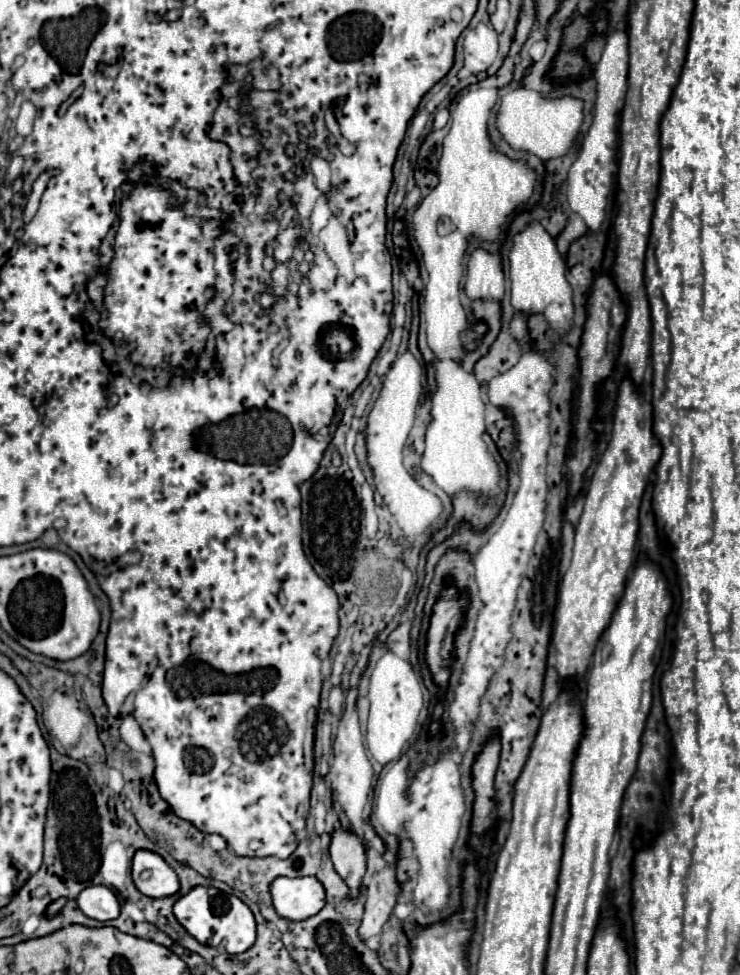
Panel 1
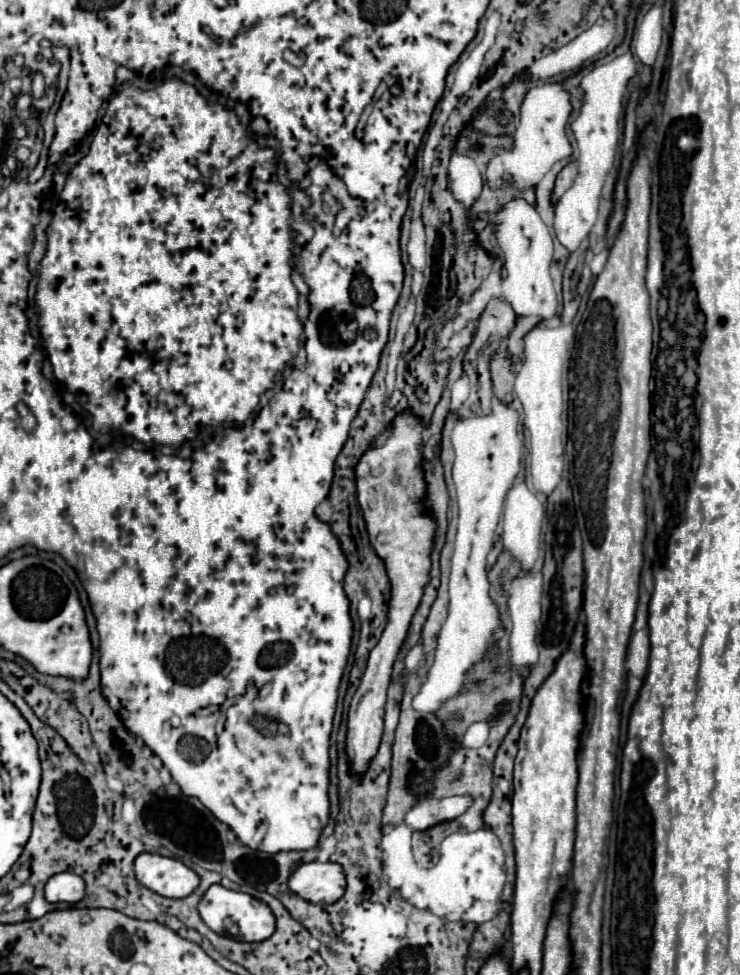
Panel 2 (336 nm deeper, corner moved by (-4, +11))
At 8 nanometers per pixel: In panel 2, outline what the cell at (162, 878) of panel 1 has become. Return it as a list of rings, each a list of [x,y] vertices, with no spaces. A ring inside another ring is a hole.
[[[149,852],[135,858],[135,876],[143,886],[165,898],[185,898],[199,886],[199,876],[183,862]]]

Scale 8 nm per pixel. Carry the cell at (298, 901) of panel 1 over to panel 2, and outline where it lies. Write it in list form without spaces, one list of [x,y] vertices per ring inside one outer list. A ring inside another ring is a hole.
[[[309,862],[289,876],[289,888],[307,902],[333,904],[345,892],[345,874],[335,862]]]

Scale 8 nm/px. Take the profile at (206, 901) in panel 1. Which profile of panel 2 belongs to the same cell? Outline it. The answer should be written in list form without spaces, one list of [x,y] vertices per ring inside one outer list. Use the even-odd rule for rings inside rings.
[[[221,884],[209,886],[209,890],[203,894],[199,902],[199,914],[201,914],[201,920],[213,932],[231,936],[241,942],[261,942],[261,940],[267,940],[275,932],[275,916],[263,900],[257,900],[243,892],[227,890]]]

